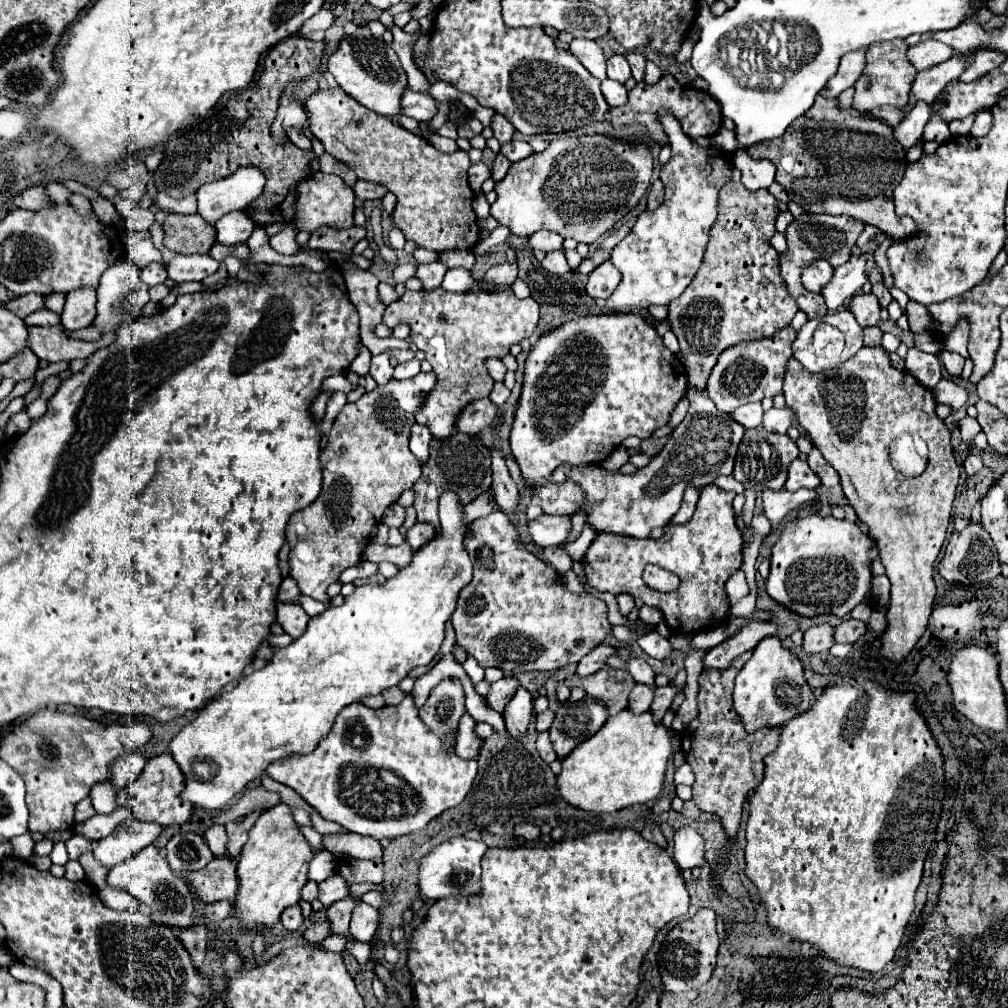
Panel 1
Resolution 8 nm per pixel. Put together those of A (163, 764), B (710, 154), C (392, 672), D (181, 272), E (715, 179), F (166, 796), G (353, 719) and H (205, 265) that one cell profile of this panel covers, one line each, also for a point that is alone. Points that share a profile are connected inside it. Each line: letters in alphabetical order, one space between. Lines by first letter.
A F
B E
C
D H
G

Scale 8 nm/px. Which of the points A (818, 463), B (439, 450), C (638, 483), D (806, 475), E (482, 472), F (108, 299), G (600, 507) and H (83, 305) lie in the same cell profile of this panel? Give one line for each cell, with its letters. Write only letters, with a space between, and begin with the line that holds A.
A
B E
C G
D
F
H

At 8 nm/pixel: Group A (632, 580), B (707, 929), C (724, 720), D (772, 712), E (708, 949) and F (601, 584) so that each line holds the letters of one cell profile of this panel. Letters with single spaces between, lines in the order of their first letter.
A F
B E
C
D

